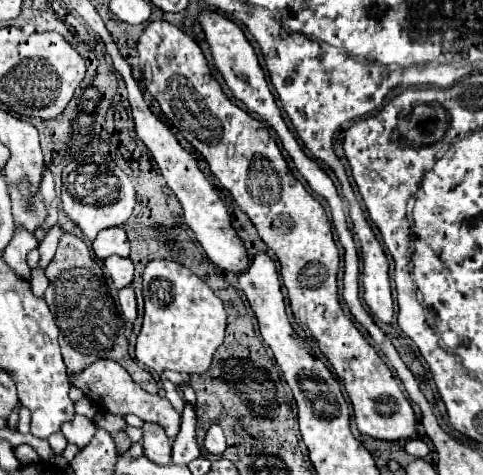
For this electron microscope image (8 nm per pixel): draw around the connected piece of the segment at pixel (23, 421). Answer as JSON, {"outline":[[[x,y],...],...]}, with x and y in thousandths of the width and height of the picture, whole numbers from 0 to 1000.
{"outline":[[[41,857],[41,865],[37,865],[33,907],[41,907],[41,912],[62,912],[62,865],[58,865],[54,857]]]}

